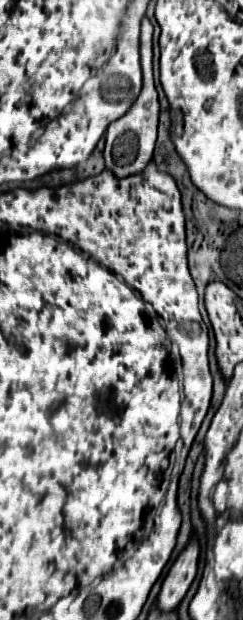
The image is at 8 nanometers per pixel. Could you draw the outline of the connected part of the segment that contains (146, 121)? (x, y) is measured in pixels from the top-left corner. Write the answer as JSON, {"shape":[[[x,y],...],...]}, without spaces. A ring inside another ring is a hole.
{"shape":[[[145,16],[141,22],[141,68],[143,68],[143,90],[139,94],[139,98],[133,102],[133,108],[129,108],[129,112],[125,112],[125,116],[121,116],[119,120],[115,120],[113,124],[109,124],[107,128],[107,142],[105,142],[105,164],[107,168],[117,176],[117,178],[125,178],[131,174],[139,174],[151,160],[153,156],[153,148],[155,148],[155,140],[157,140],[157,122],[159,122],[159,100],[157,100],[157,90],[153,84],[153,68],[151,68],[151,60],[153,60],[153,50],[151,50],[151,36],[153,36],[153,24],[149,22],[149,18]]]}

